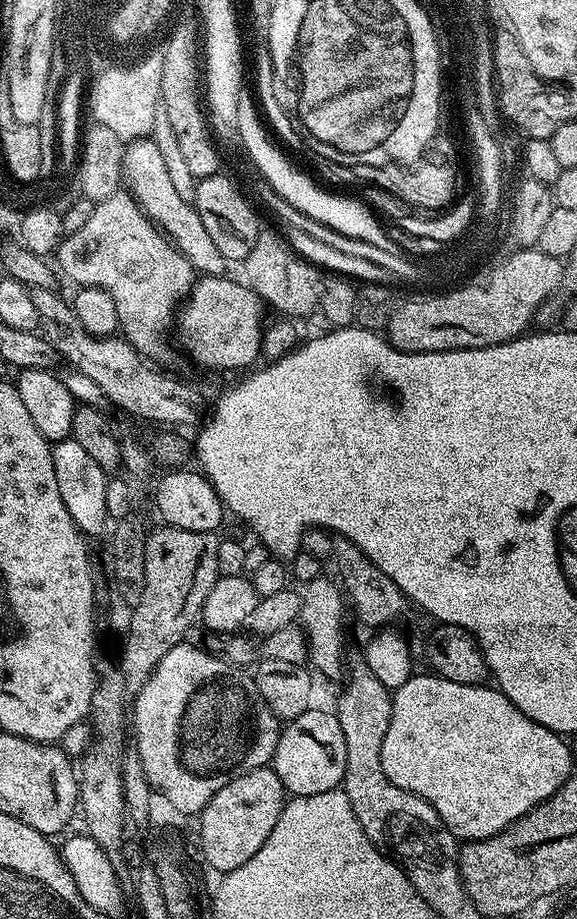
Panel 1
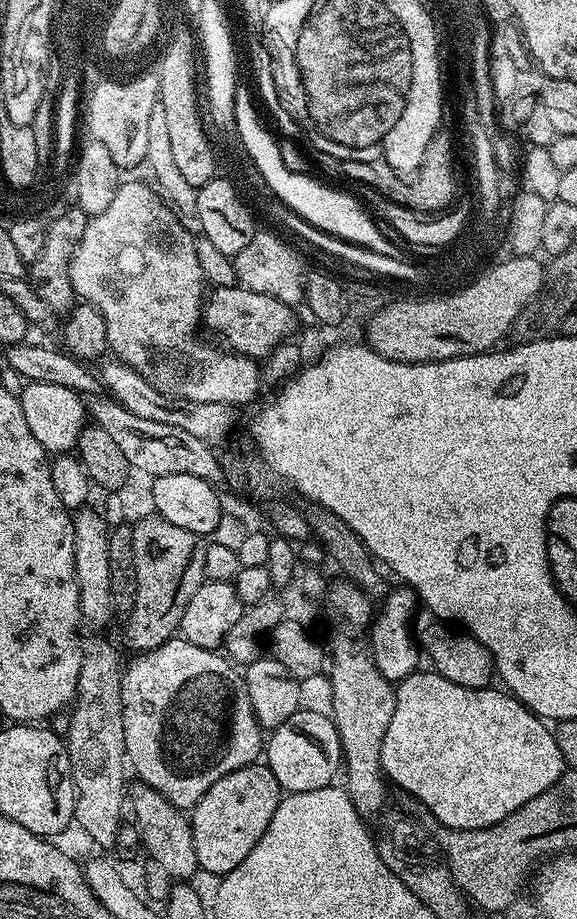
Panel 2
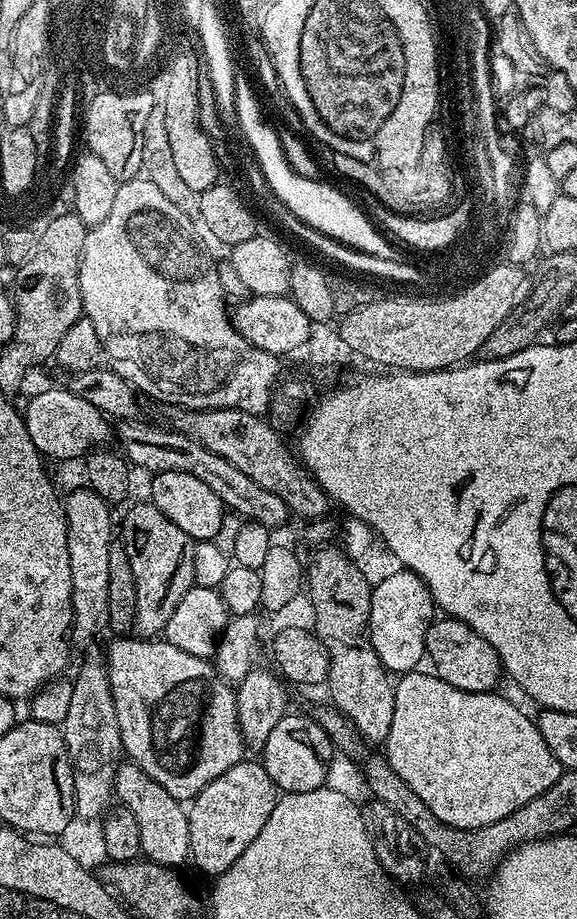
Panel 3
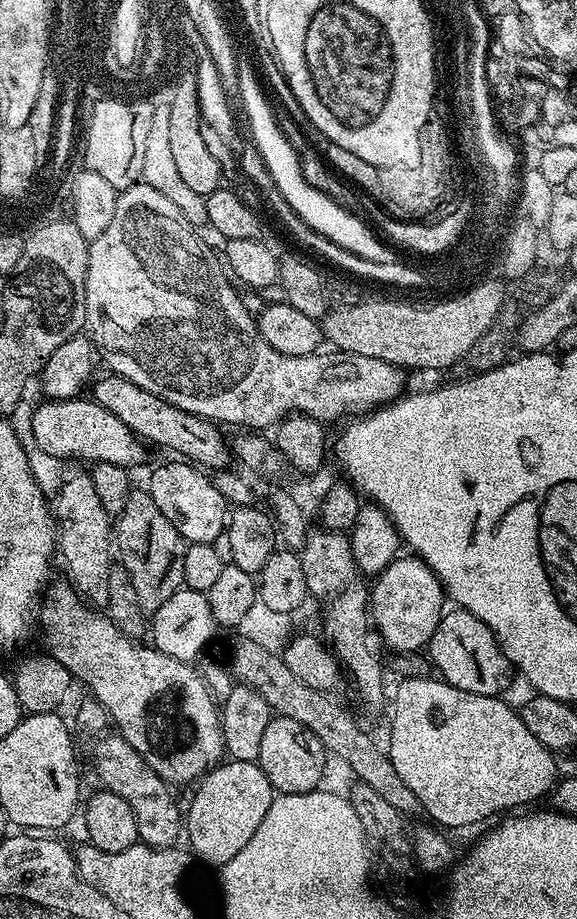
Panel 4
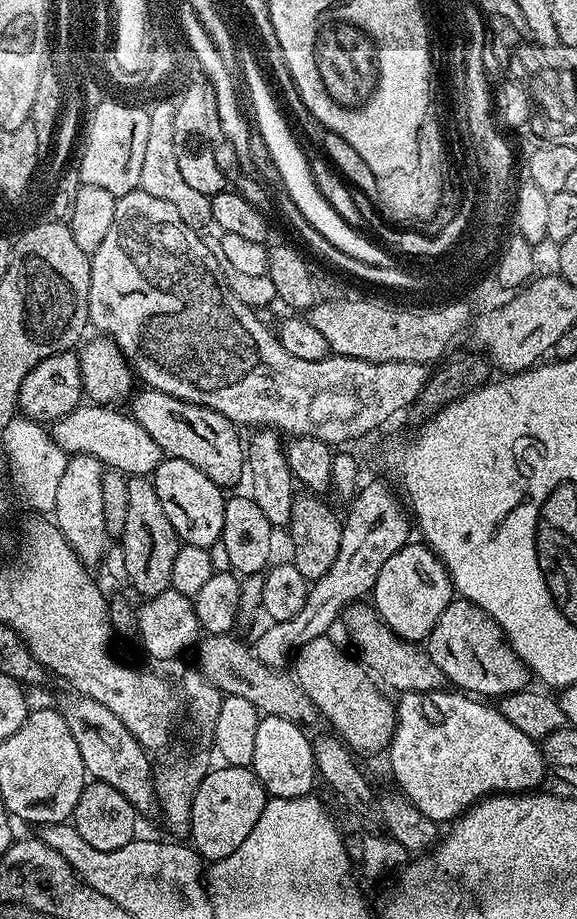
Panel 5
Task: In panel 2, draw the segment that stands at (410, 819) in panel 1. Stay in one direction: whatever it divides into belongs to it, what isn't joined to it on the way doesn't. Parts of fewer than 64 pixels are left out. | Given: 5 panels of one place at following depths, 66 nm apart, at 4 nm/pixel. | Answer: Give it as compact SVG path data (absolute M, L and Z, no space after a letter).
M343 578L337 579L337 581L337 584L332 582L327 585L327 591L322 597L322 612L328 615L329 640L328 644L326 640L326 652L330 657L330 667L327 669L326 677L328 676L328 684L332 687L330 715L336 723L336 729L340 735L342 780L344 776L345 782L343 781L343 783L346 785L347 794L354 802L354 810L358 810L360 819L372 822L385 811L386 805L384 803L388 800L389 785L386 783L380 759L382 758L382 742L386 738L386 729L390 727L390 718L394 718L396 690L393 681L382 678L382 670L378 670L372 657L372 645L368 635L374 619L373 601L352 581Z

